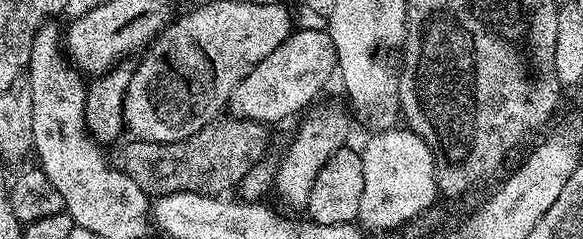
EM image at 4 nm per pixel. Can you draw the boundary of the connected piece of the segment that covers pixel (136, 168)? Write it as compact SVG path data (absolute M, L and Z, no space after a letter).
M221 115L212 121L202 131L182 139L179 145L133 145L126 154L126 159L115 159L115 166L126 163L129 177L138 183L149 195L161 195L176 192L205 193L213 195L227 194L227 189L235 190L245 175L255 165L265 160L264 152L268 149L267 124L258 121L248 121L245 117Z

